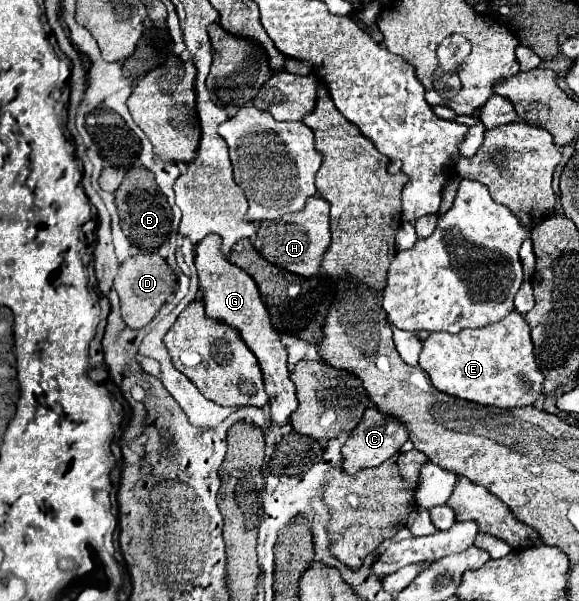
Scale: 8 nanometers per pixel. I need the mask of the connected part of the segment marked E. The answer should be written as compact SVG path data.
M516 310L492 326L476 330L468 328L458 334L432 332L424 340L420 366L428 372L438 390L482 406L512 410L520 406L534 406L534 402L542 396L544 374L534 358L530 328L524 316Z

